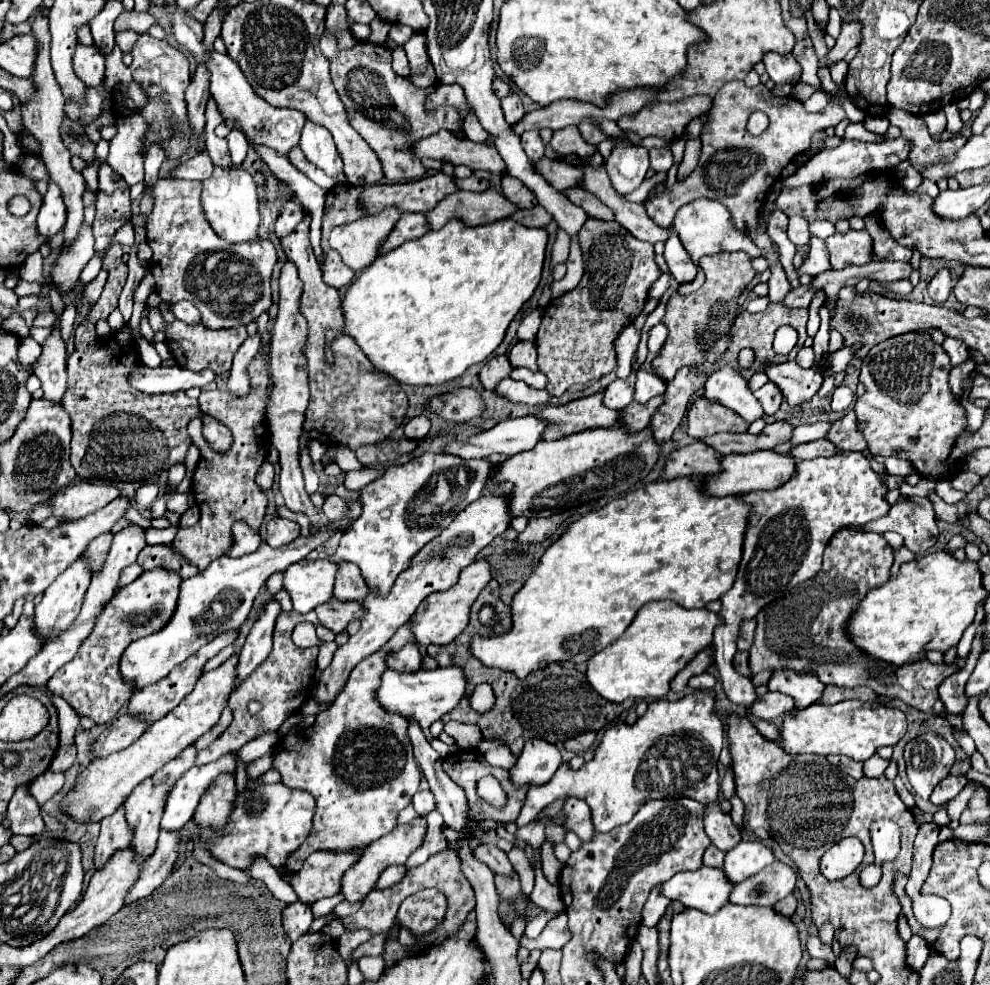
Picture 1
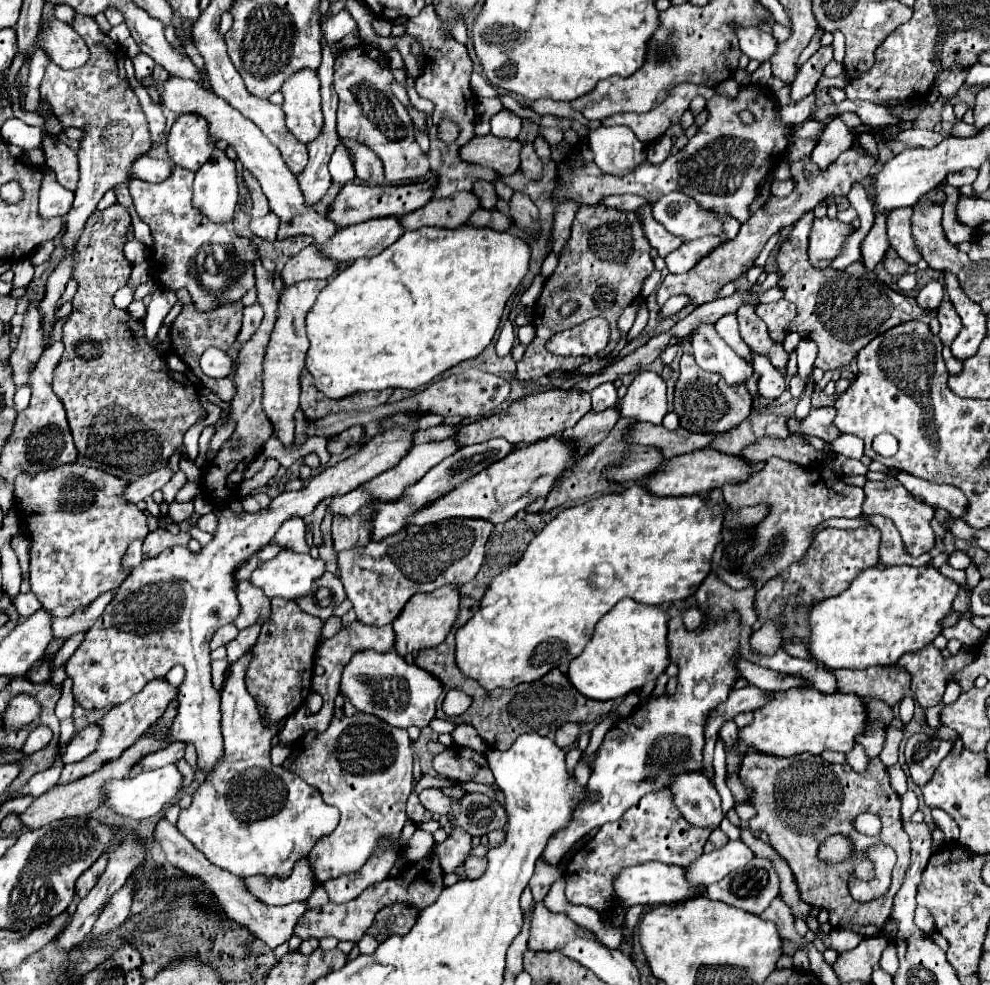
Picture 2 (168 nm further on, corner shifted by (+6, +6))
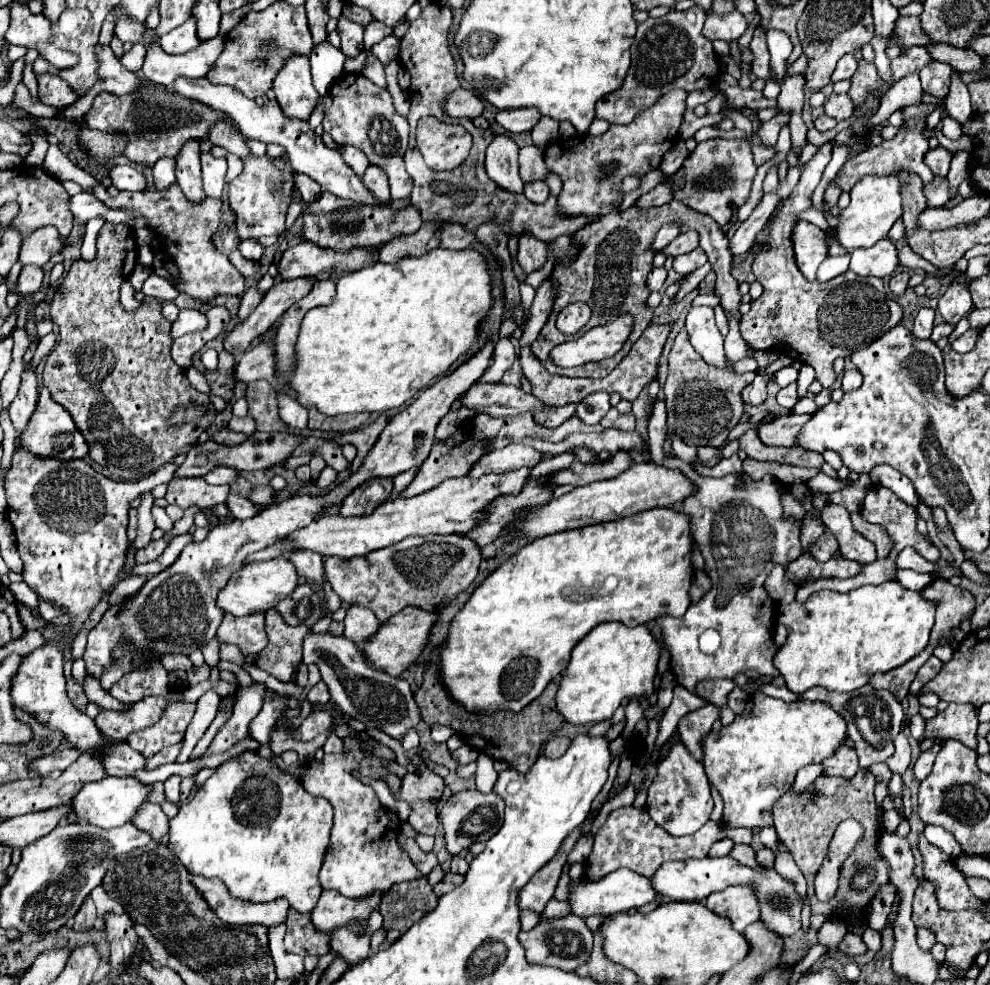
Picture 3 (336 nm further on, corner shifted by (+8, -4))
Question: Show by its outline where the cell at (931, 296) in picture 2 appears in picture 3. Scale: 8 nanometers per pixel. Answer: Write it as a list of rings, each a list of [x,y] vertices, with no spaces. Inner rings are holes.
[[[922,308],[914,320],[912,326],[912,336],[916,340],[928,340],[934,328],[934,310],[932,308]]]

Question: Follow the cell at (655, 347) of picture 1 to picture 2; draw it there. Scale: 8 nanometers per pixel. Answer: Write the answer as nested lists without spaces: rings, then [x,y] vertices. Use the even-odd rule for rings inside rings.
[[[674,296],[674,298],[670,298],[670,300],[660,308],[660,320],[670,318],[672,314],[680,312],[684,306],[686,306],[686,298],[682,298],[682,296]]]

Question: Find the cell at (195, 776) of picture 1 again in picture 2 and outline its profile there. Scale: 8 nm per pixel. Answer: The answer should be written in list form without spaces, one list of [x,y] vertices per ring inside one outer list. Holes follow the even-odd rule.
[[[170,764],[170,766],[162,766],[158,770],[142,772],[136,778],[108,782],[104,788],[106,788],[106,802],[104,804],[108,808],[112,808],[116,814],[130,816],[134,820],[146,820],[146,818],[152,818],[152,816],[160,814],[166,806],[176,802],[174,798],[184,788],[184,778],[182,778],[182,772],[178,770],[178,766]]]

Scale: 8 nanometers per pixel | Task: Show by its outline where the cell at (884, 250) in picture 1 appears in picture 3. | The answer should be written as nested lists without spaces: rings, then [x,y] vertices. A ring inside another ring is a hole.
[[[898,272],[896,276],[892,276],[890,278],[890,292],[892,294],[896,294],[896,296],[900,296],[900,294],[904,294],[906,292],[906,284],[908,284],[908,278],[910,278],[910,274],[906,274],[906,272]]]

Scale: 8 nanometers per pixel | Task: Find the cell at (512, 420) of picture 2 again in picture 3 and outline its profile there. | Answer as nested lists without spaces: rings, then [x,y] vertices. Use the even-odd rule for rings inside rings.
[[[466,440],[464,448],[458,448],[458,450],[456,448],[448,450],[444,448],[442,442],[436,442],[432,446],[430,456],[418,468],[418,474],[414,476],[412,484],[404,492],[400,492],[400,496],[404,498],[418,496],[420,492],[432,490],[448,478],[466,476],[470,466],[484,454],[486,454],[484,448],[480,448],[480,444],[472,444],[472,440]]]

